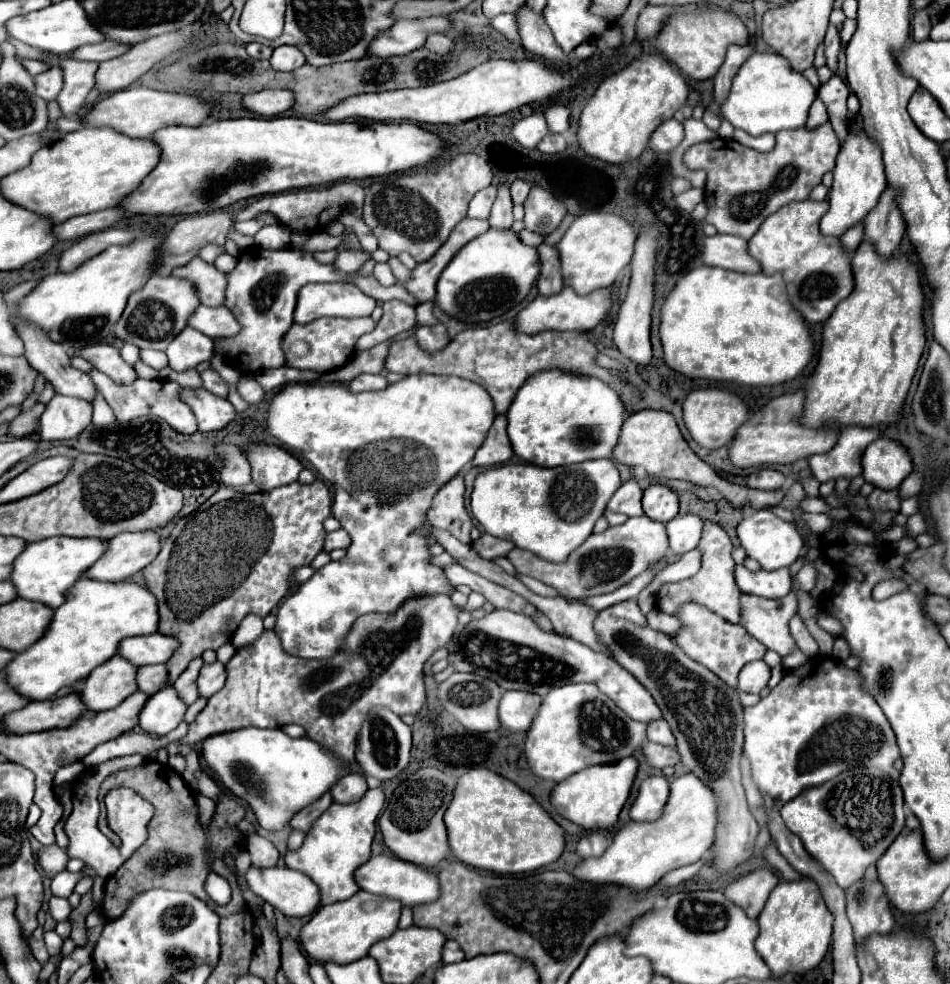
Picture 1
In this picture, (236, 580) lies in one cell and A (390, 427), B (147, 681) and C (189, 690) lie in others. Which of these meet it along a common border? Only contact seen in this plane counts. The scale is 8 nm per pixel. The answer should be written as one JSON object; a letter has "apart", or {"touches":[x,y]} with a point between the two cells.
{"A":{"touches":[331,501]},"B":{"touches":[168,674]},"C":{"touches":[184,669]}}

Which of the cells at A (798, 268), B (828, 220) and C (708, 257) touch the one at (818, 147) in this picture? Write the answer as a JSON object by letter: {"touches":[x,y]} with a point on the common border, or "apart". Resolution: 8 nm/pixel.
{"A":{"touches":[774,213]},"B":{"touches":[836,157]},"C":{"touches":[732,234]}}

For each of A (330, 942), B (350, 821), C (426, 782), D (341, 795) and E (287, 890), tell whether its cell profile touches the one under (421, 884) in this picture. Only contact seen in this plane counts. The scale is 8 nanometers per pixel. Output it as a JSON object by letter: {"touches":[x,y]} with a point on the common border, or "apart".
{"A":{"touches":[383,895]},"B":{"touches":[354,871]},"C":{"touches":[412,862]},"D":"apart","E":"apart"}

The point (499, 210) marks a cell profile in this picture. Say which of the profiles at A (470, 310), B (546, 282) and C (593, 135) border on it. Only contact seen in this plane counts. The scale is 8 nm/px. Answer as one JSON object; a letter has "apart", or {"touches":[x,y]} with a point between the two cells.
{"A":{"touches":[500,229]},"B":"apart","C":"apart"}

